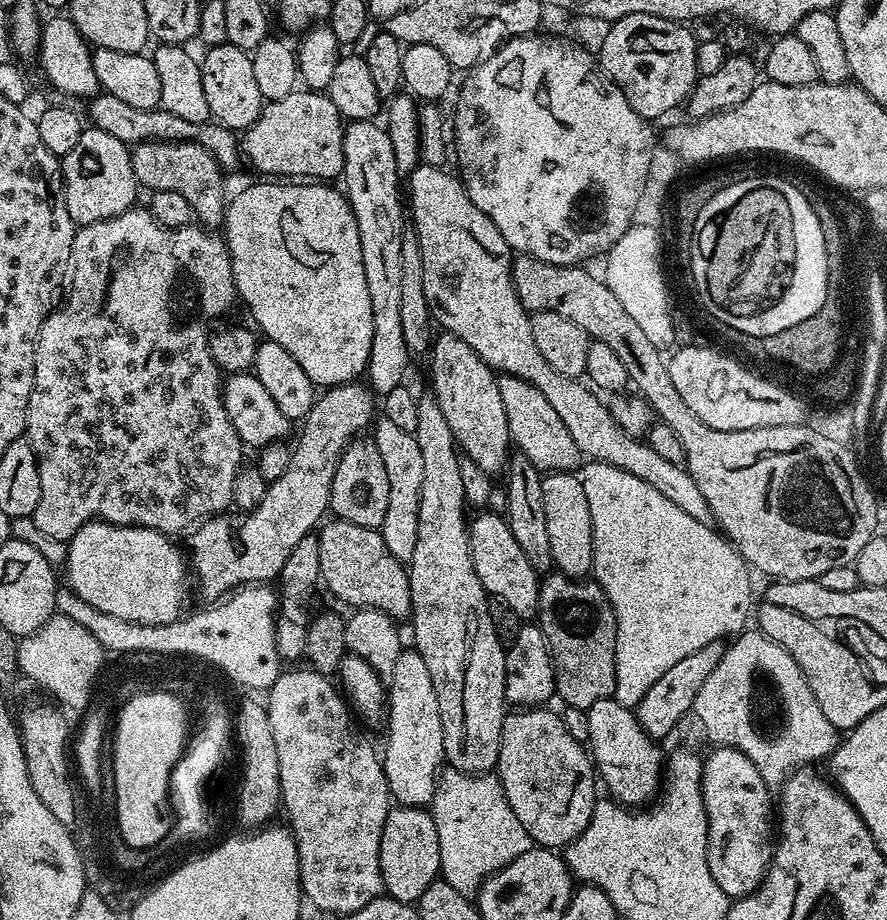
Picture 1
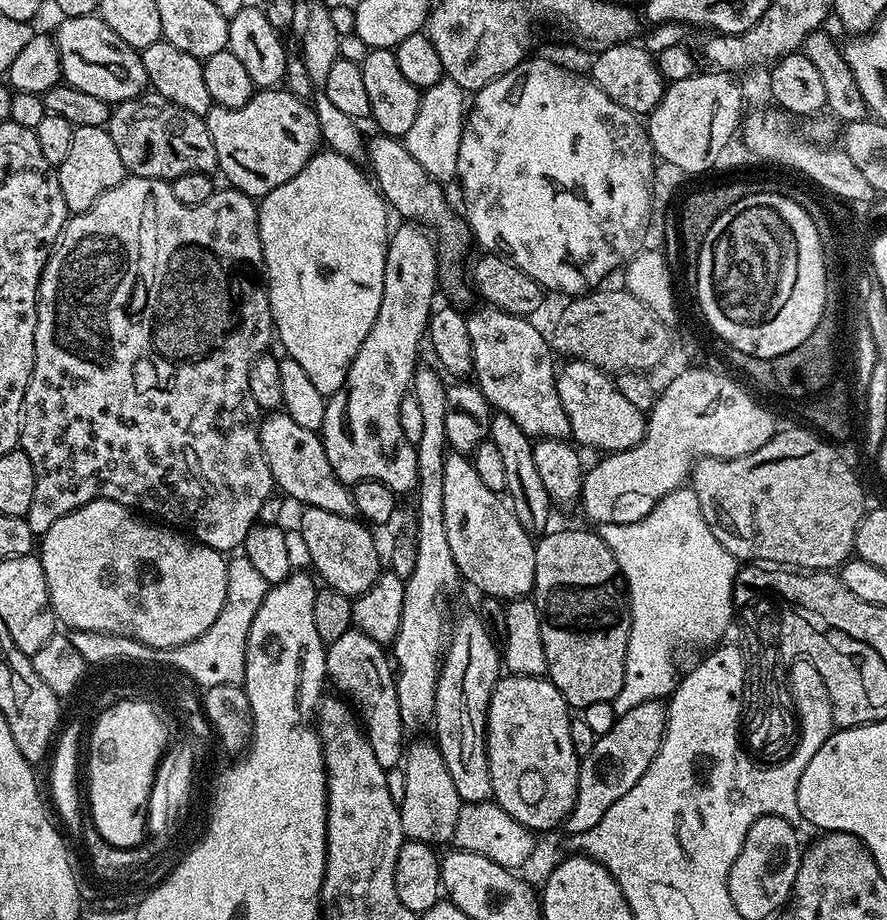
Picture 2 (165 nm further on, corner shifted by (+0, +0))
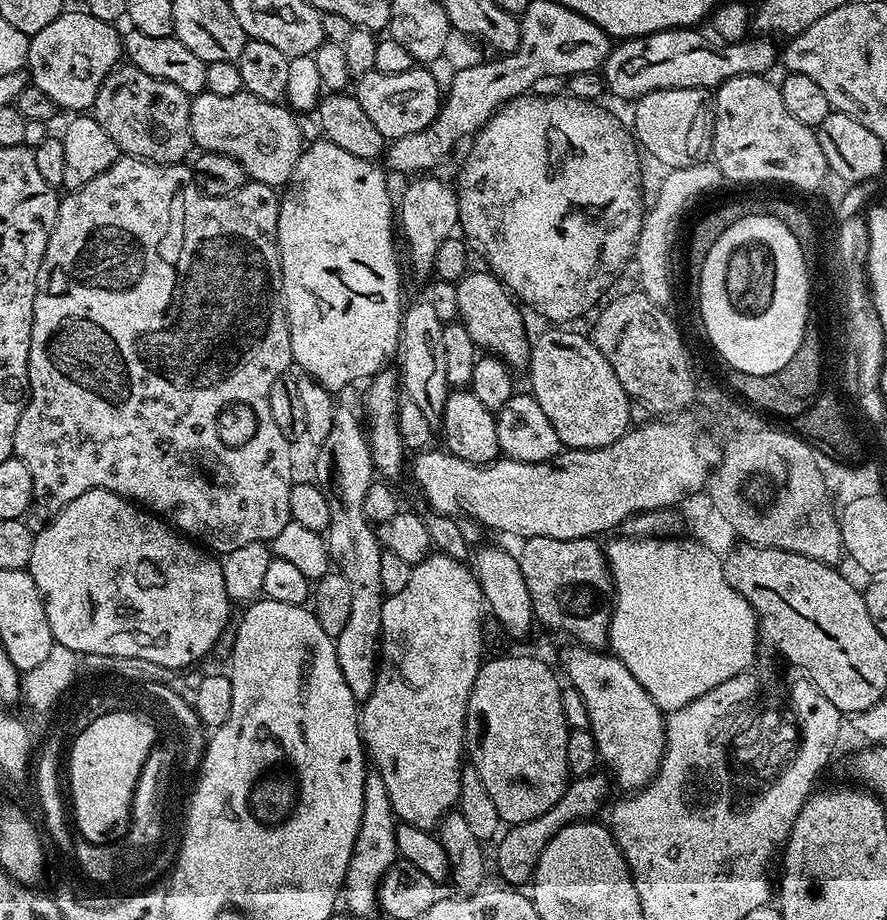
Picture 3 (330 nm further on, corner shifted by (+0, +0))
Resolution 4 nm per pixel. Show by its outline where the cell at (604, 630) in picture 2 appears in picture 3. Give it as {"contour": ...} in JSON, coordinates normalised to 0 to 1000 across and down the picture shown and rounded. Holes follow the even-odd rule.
{"contour":[[[598,583],[590,588],[584,599],[589,628],[593,628],[593,638],[598,641],[600,668],[618,683],[632,687],[636,691],[646,691],[646,697],[653,698],[660,704],[680,705],[685,700],[685,686],[690,675],[690,658],[692,640],[690,637],[690,621],[685,617],[685,607],[680,595],[672,592],[667,585],[611,585]]]}

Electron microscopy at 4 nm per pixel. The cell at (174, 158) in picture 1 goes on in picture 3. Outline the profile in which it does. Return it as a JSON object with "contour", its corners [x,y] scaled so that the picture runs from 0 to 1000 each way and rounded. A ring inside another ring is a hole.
{"contour":[[[140,67],[127,74],[115,89],[101,122],[110,137],[129,150],[139,168],[170,174],[172,178],[202,178],[213,173],[212,164],[219,161],[214,141],[215,114],[215,108],[201,98],[201,93],[169,85],[169,80],[160,80],[160,76]]]}

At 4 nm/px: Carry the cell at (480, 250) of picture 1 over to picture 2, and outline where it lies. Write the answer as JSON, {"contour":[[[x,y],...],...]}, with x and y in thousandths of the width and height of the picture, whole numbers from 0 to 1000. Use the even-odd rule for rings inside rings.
{"contour":[[[432,146],[416,147],[413,152],[413,178],[417,184],[418,195],[422,197],[427,210],[433,214],[439,227],[446,230],[460,241],[468,241],[479,249],[489,251],[489,264],[492,267],[492,282],[494,284],[494,300],[505,312],[505,317],[516,325],[523,326],[530,322],[530,313],[526,308],[519,305],[519,282],[528,274],[530,266],[530,253],[528,245],[517,234],[510,232],[505,217],[501,214],[502,201],[489,195],[471,176],[467,176],[462,163],[458,163],[454,151]]]}

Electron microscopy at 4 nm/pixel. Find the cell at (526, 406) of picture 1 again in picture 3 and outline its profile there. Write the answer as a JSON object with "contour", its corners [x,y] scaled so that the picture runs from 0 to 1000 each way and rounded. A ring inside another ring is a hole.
{"contour":[[[549,293],[524,295],[523,301],[513,305],[513,310],[516,315],[517,351],[525,354],[525,360],[537,373],[538,379],[561,388],[578,402],[594,401],[600,374],[598,365],[595,370],[595,357],[591,353],[592,340],[575,321],[570,310],[556,296]]]}

